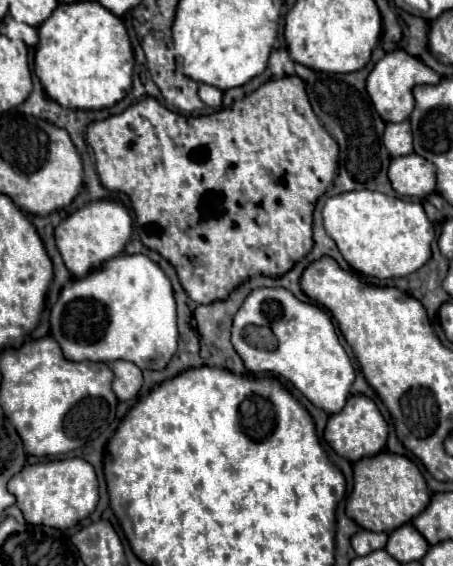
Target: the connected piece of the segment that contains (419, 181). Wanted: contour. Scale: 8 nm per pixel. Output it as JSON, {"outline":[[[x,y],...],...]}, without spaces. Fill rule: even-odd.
{"outline":[[[418,154],[392,158],[388,178],[400,196],[426,198],[436,190],[436,168]]]}

